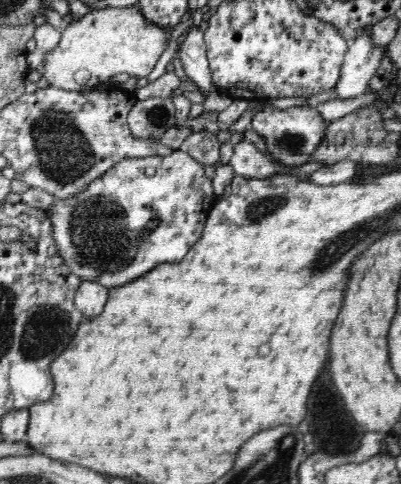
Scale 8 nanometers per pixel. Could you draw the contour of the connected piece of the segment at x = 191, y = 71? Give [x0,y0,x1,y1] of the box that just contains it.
[180,19,213,98]

